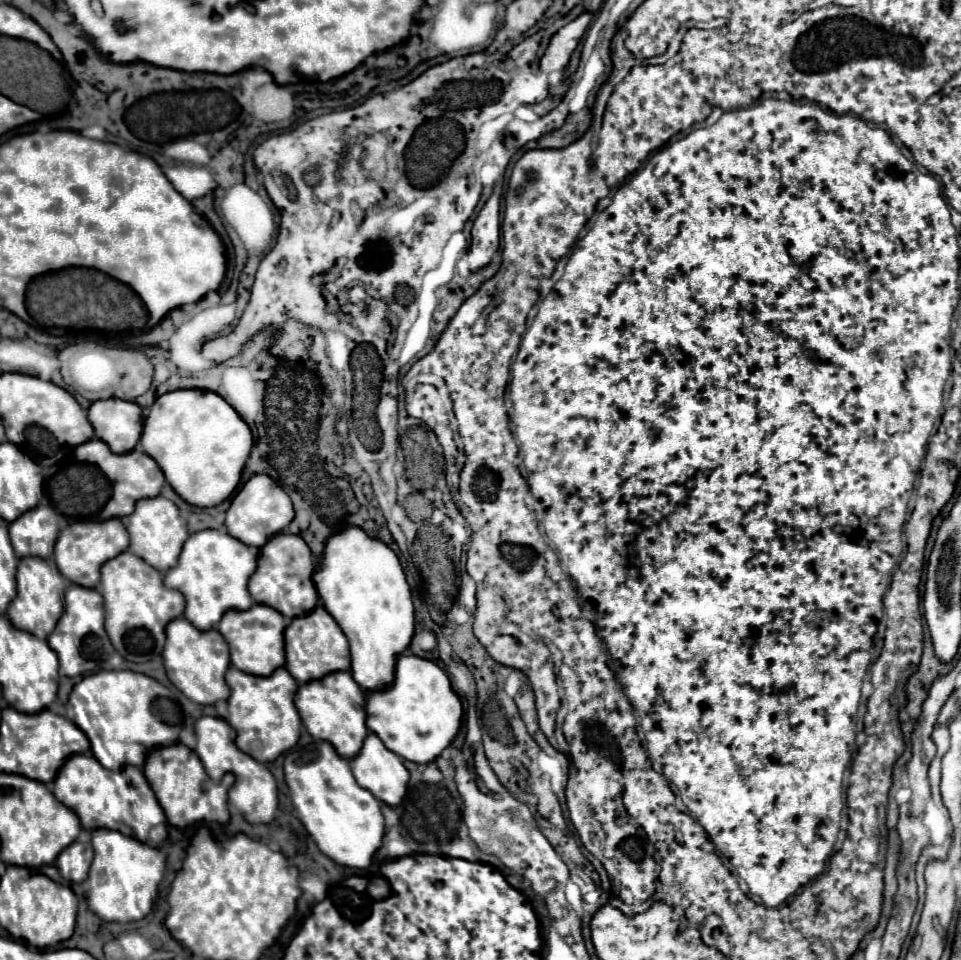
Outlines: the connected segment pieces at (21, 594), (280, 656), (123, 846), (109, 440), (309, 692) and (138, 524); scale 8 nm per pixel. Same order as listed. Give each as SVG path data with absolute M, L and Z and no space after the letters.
M21 558L19 568L17 568L17 598L7 608L7 614L5 614L7 620L15 628L45 640L55 630L55 624L63 614L63 596L65 596L67 586L69 582L61 578L61 572L57 570L51 558L49 560Z
M253 604L249 610L229 610L221 618L217 630L223 634L223 638L229 644L231 650L231 664L247 674L253 676L269 676L273 670L281 668L285 664L285 642L283 632L287 628L289 620L283 614L277 614L277 610L261 604Z
M95 830L93 850L95 858L87 878L89 908L105 922L133 922L145 918L153 908L153 898L163 880L163 852L115 830Z
M119 398L97 400L89 408L89 422L95 436L115 454L127 454L137 446L143 432L143 420L141 406Z
M333 672L327 674L325 678L301 684L295 696L295 706L301 714L307 732L313 738L329 742L341 758L353 760L361 750L361 742L369 734L365 726L367 720L365 698L367 698L365 690L361 690L361 686L353 682L353 676L349 672Z
M163 496L137 502L137 510L127 518L127 532L131 538L129 552L137 554L141 560L149 562L159 572L167 572L177 564L181 546L185 544L185 538L189 538L187 522L181 518L179 508Z

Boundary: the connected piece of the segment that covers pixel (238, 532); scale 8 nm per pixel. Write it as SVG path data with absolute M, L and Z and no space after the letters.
M255 474L251 480L243 484L243 488L231 500L225 526L227 526L227 532L233 534L233 538L245 542L247 546L261 548L271 536L287 528L293 516L295 512L291 506L291 498L285 494L285 490L281 490L271 478L265 478L263 474Z

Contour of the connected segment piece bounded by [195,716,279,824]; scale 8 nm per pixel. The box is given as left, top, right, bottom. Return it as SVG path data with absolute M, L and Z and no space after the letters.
M203 716L195 724L195 734L197 734L197 756L201 758L205 772L213 782L221 782L225 774L235 776L235 784L229 788L229 802L245 816L247 822L251 824L271 824L275 820L277 812L277 782L273 774L267 770L265 764L253 760L249 754L241 752L235 746L235 730L221 718L213 716Z

